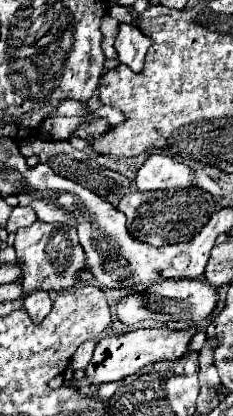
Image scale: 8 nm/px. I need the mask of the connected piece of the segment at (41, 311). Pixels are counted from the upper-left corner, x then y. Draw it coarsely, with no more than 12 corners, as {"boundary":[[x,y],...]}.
{"boundary":[[34,292],[24,300],[24,310],[34,324],[52,308],[48,292]]}

